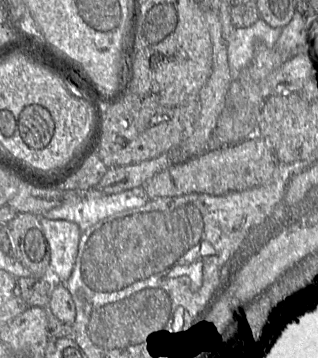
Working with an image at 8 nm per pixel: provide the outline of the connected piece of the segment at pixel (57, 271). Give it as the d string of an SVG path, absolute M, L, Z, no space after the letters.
M39 217L51 249L49 275L65 283L75 266L82 231L71 221Z

